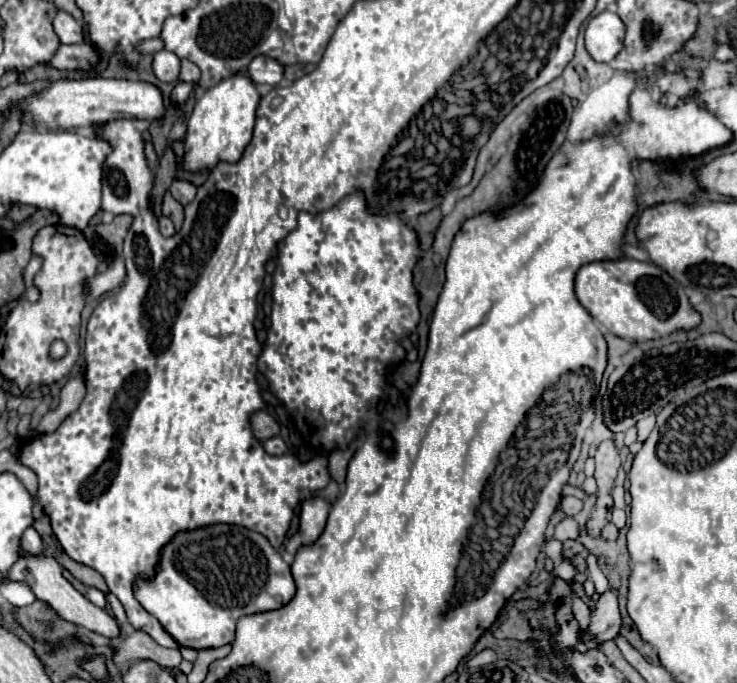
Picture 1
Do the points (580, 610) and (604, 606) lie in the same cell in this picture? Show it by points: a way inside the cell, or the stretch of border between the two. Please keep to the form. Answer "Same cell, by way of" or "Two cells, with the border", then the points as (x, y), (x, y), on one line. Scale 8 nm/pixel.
Two cells, with the border (580, 628), (585, 629), (586, 631), (587, 629), (589, 629), (589, 623), (591, 623), (591, 613), (589, 613), (588, 608), (589, 605)

